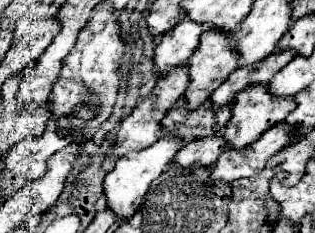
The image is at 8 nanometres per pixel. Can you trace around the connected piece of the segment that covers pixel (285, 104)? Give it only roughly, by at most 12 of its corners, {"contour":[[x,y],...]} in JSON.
{"contour":[[251,86],[231,104],[225,144],[255,142],[295,110],[293,98],[275,98]]}

